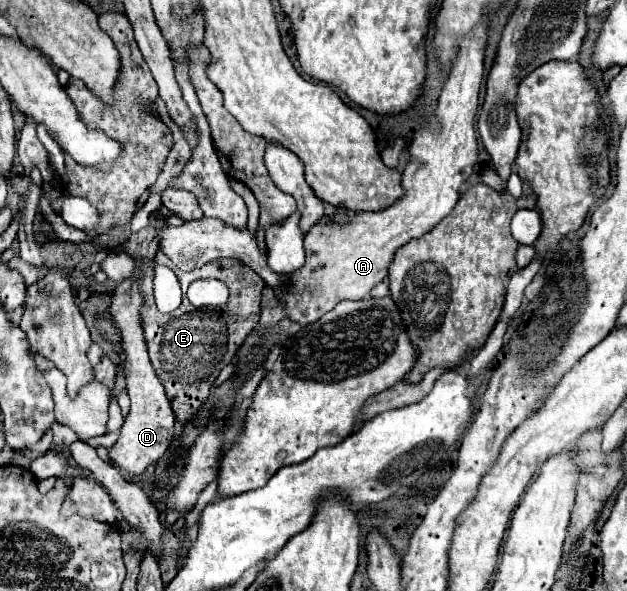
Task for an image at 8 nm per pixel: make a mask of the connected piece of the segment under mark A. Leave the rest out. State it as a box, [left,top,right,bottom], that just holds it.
[282,22,488,324]

